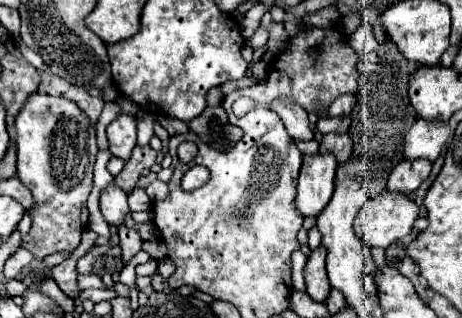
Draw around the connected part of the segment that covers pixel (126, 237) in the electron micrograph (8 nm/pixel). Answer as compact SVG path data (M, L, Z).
M125 225L118 228L118 239L120 239L118 247L122 249L122 253L120 253L120 257L116 257L116 259L122 261L122 265L126 265L126 263L130 263L132 257L140 251L142 239L140 239L140 235L138 235L135 230L128 229Z

